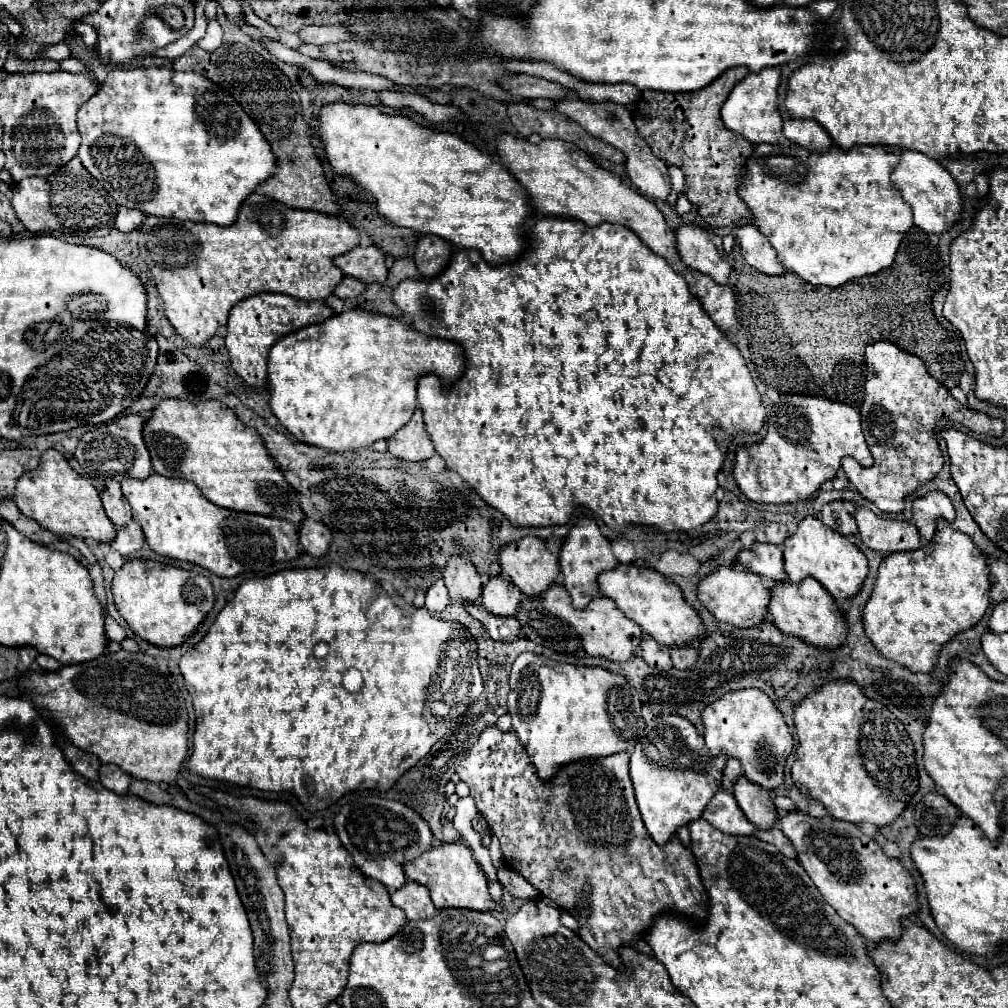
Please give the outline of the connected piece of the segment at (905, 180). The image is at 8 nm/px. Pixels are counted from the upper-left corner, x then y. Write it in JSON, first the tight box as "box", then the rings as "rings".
{"box":[891,148,961,232],"rings":[[[891,148],[899,156],[899,164],[891,172],[893,186],[901,192],[901,198],[911,206],[915,216],[915,226],[919,226],[925,232],[945,232],[949,230],[957,220],[961,212],[961,198],[957,184],[953,176],[943,168],[941,162],[913,150],[903,148]]]}

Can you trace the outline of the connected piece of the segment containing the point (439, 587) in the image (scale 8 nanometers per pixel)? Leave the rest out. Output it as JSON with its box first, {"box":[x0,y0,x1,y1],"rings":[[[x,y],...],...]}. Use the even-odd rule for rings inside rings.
{"box":[425,578,449,614],"rings":[[[443,578],[435,580],[431,584],[431,588],[427,590],[427,596],[425,596],[425,608],[433,614],[441,612],[445,606],[449,604],[449,594],[447,594],[447,588],[445,588],[445,582]]]}

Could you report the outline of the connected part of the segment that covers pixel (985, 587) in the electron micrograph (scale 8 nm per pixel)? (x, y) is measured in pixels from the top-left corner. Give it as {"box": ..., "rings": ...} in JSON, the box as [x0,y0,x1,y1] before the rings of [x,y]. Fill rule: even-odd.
{"box":[863,520,989,672],"rings":[[[937,520],[937,530],[931,542],[917,550],[895,552],[883,558],[871,598],[863,610],[865,636],[887,660],[893,660],[911,672],[929,672],[935,666],[941,646],[957,632],[963,632],[981,620],[989,606],[989,588],[989,570],[983,552],[967,534],[953,530],[947,520]]]}

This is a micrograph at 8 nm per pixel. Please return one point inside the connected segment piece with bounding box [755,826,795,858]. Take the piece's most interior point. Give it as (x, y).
(774, 836)

